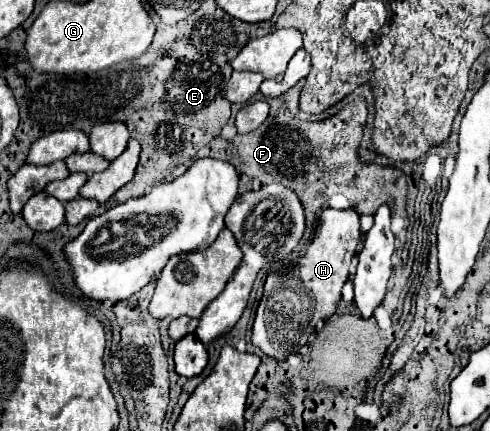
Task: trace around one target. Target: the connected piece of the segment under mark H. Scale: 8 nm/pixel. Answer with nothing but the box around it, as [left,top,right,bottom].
[252,208,360,362]

